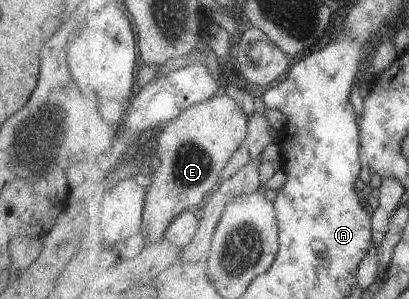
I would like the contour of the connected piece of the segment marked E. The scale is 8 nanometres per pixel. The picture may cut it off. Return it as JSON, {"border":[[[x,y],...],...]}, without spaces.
{"border":[[[223,92],[209,101],[196,103],[186,109],[159,136],[159,161],[148,171],[152,182],[148,185],[142,230],[149,245],[160,243],[165,233],[183,211],[195,209],[209,191],[222,180],[222,171],[249,135],[249,120],[229,94]]]}

